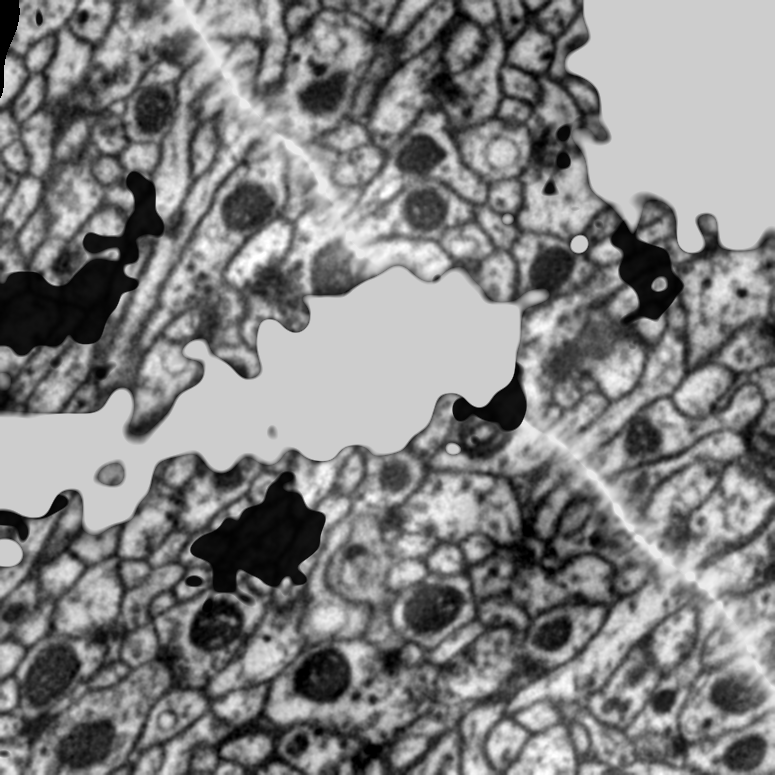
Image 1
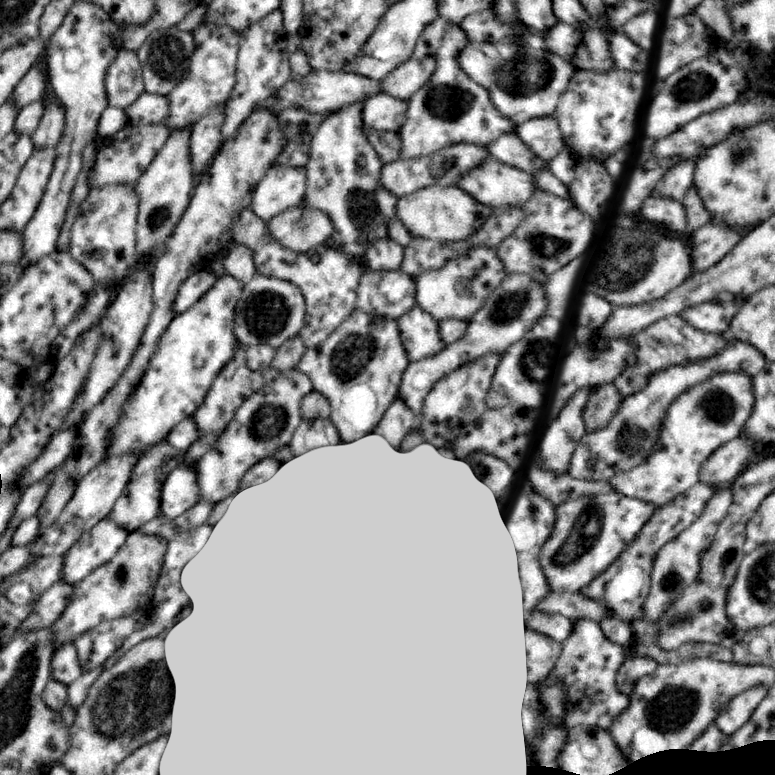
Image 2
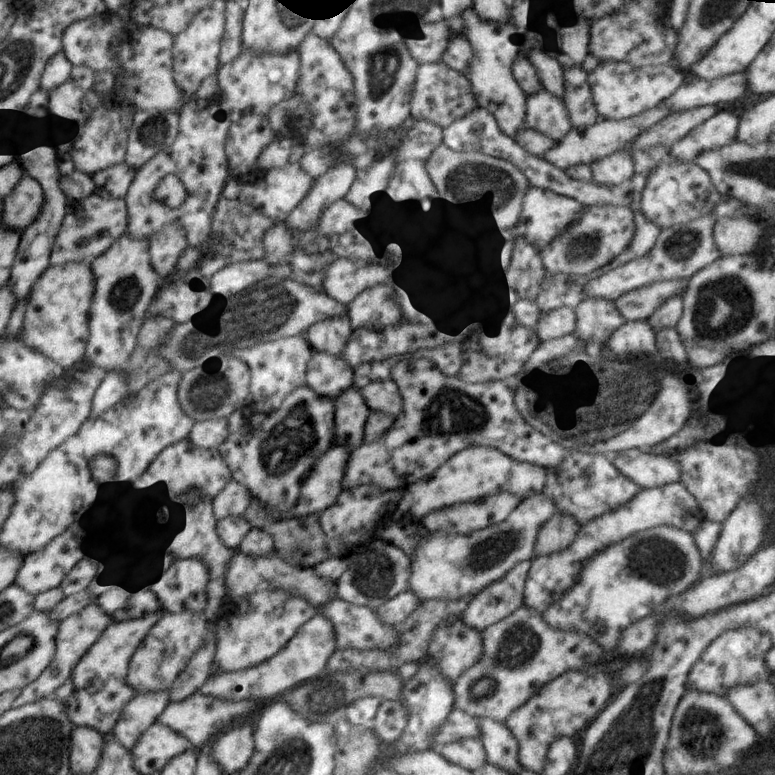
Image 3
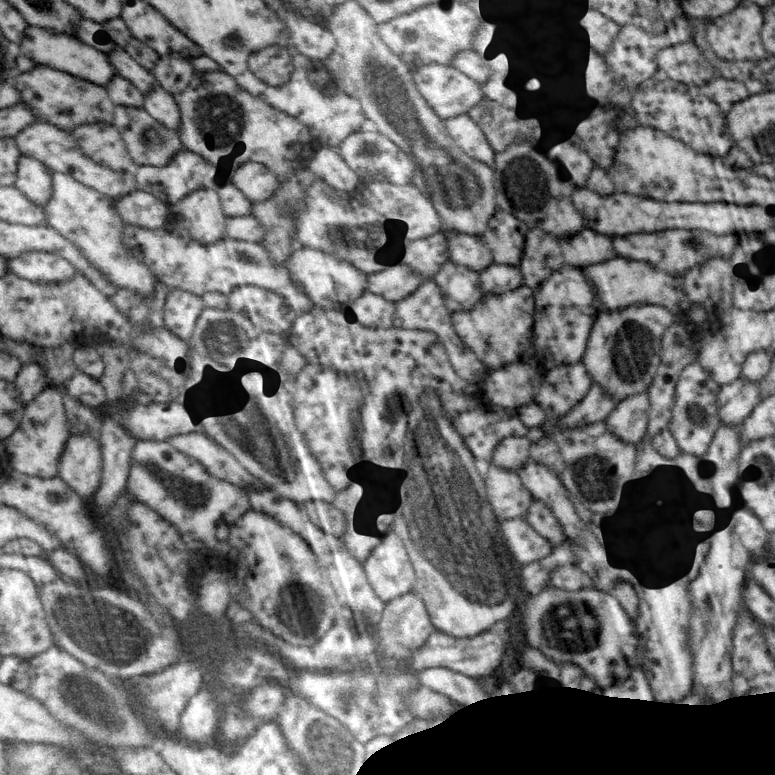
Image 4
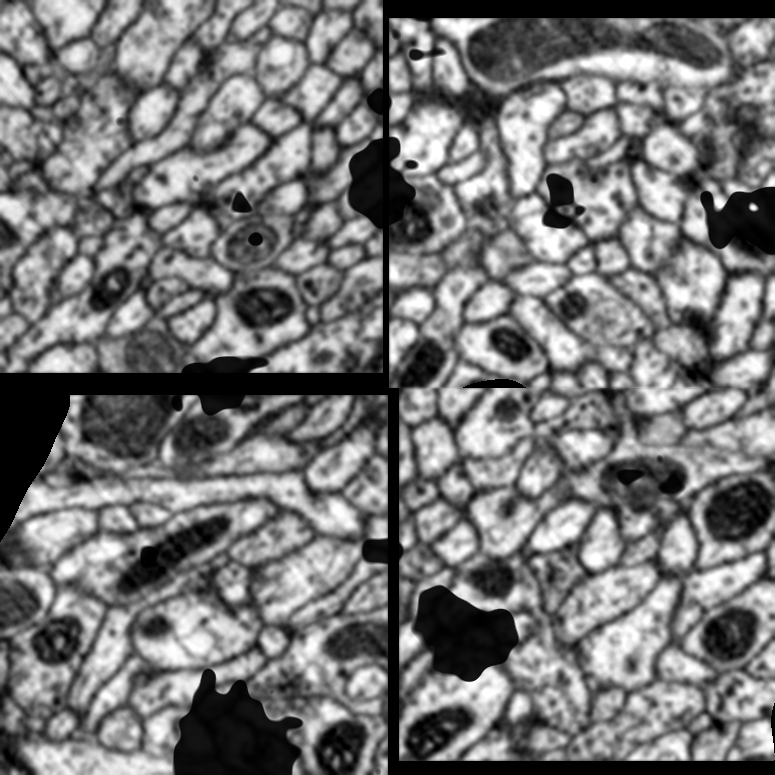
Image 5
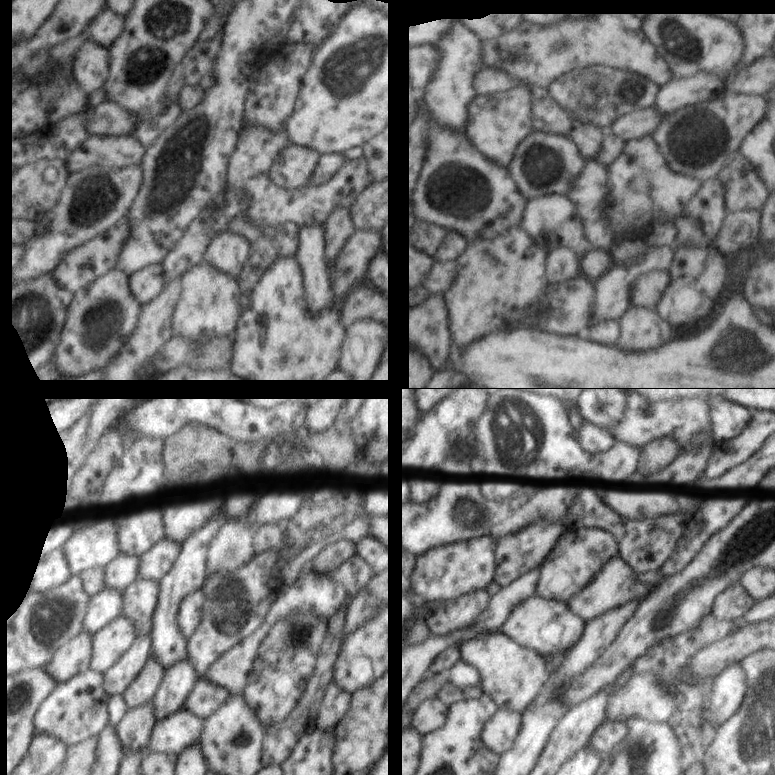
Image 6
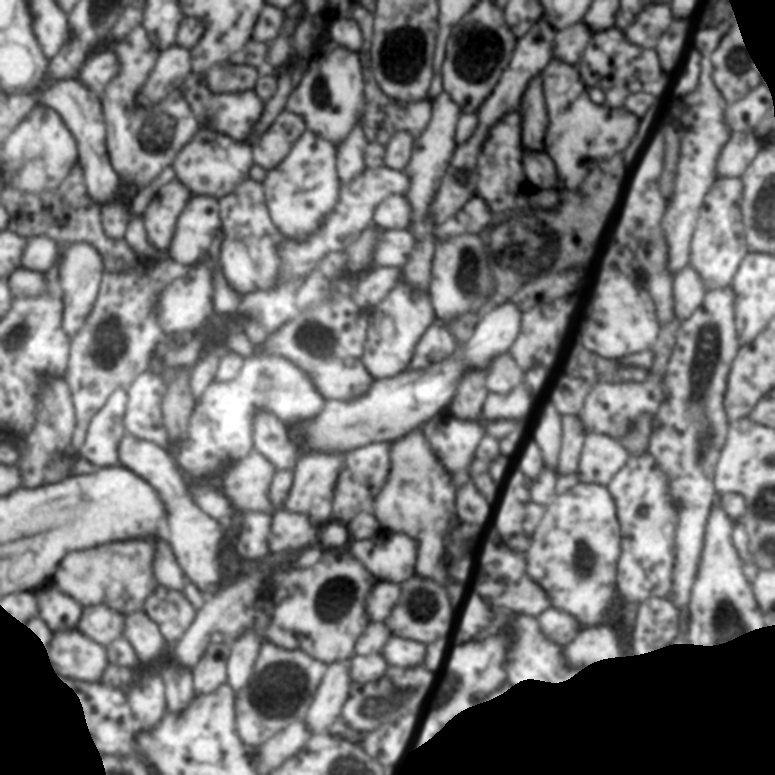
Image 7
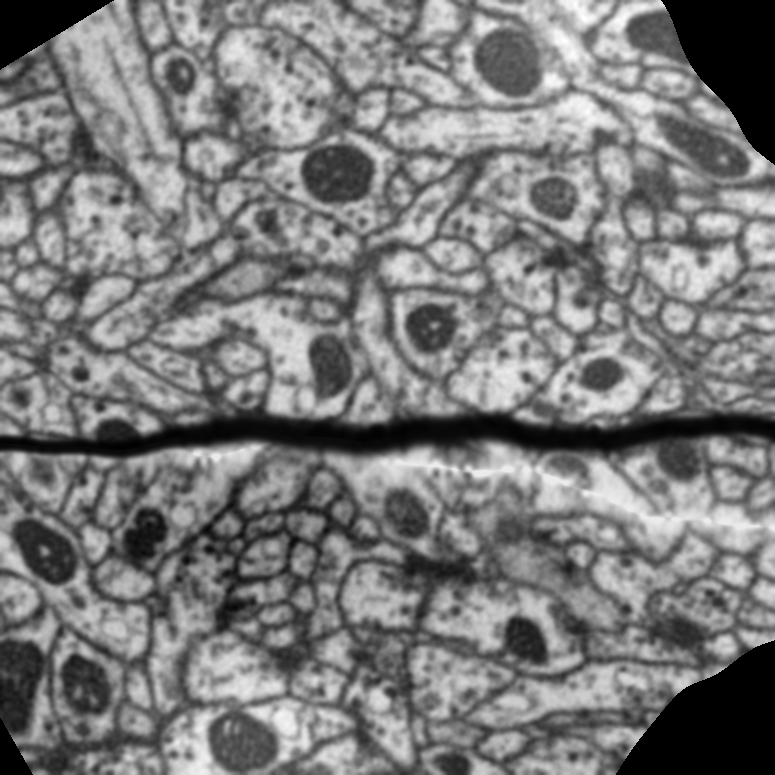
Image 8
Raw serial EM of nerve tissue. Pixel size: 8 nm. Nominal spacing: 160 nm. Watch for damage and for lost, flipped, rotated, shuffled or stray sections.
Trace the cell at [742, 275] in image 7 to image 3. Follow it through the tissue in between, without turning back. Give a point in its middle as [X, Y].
[91, 225]

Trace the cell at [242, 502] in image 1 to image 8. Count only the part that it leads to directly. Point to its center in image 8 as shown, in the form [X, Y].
[733, 569]

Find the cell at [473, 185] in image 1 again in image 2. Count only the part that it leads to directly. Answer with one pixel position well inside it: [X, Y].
[452, 109]

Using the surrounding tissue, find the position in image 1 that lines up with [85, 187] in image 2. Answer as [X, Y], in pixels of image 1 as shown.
[60, 231]

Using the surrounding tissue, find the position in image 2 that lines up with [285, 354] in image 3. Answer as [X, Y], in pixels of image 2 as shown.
[332, 259]

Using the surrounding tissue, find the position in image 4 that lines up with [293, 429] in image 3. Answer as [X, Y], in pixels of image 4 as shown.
[345, 240]

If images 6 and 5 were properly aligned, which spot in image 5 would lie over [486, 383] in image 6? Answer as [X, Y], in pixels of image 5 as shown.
[758, 59]

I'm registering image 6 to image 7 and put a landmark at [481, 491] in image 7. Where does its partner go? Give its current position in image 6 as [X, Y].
[436, 237]

